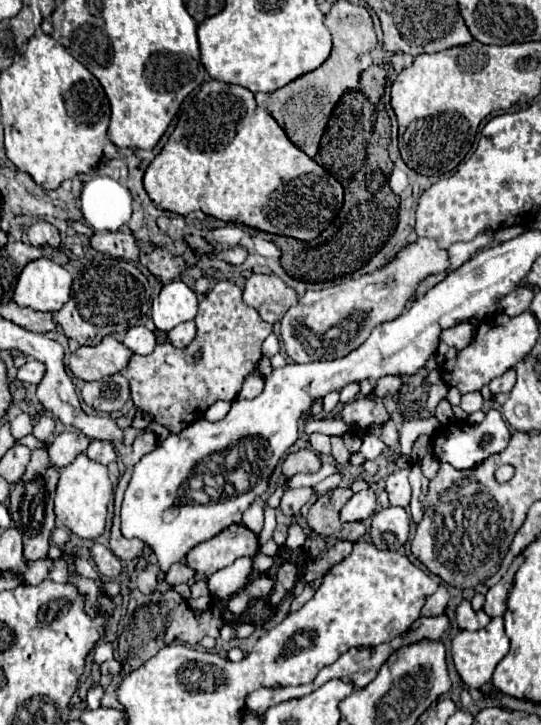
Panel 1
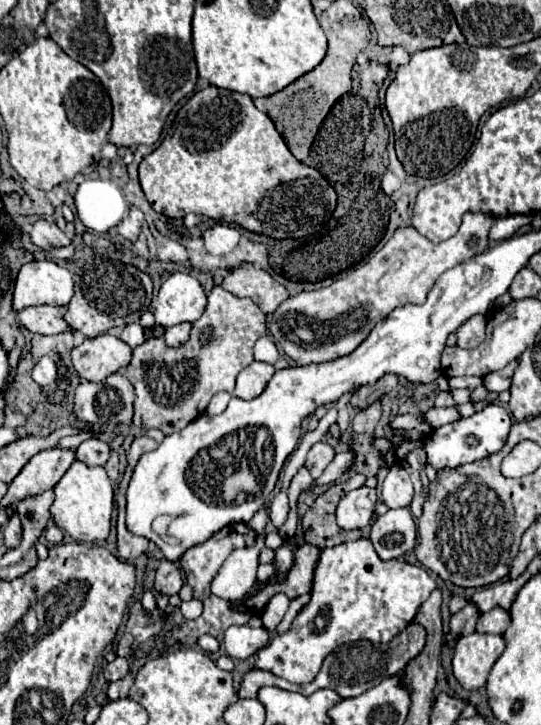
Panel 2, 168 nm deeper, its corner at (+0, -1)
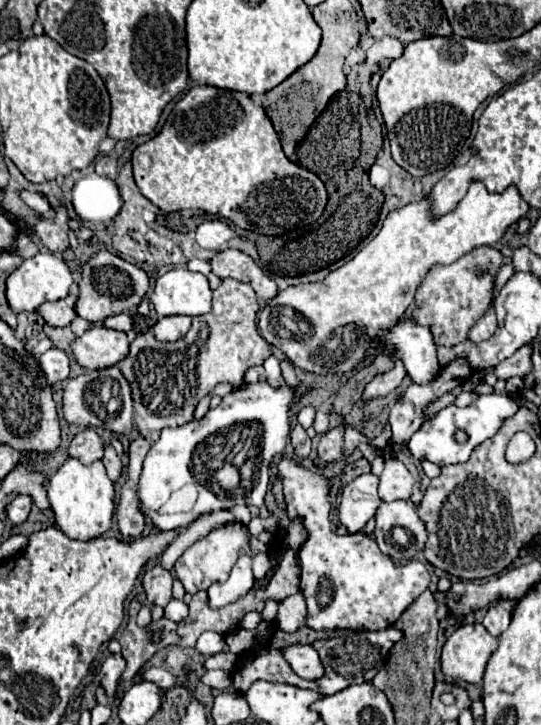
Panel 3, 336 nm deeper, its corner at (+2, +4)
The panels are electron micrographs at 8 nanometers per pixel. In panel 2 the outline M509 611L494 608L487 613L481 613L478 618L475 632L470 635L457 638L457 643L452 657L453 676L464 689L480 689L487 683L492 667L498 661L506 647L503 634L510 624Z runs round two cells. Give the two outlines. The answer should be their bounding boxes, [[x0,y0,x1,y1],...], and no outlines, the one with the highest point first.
[[475,608,510,635],[452,634,506,689]]

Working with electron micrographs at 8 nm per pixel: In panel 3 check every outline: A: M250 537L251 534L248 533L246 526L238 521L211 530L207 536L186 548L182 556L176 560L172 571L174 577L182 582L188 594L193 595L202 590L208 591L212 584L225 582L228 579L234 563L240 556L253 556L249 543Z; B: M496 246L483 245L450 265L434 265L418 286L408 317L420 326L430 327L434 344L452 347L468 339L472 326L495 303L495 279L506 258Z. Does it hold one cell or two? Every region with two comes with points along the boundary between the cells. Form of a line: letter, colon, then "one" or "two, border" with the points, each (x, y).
A: one
B: one

